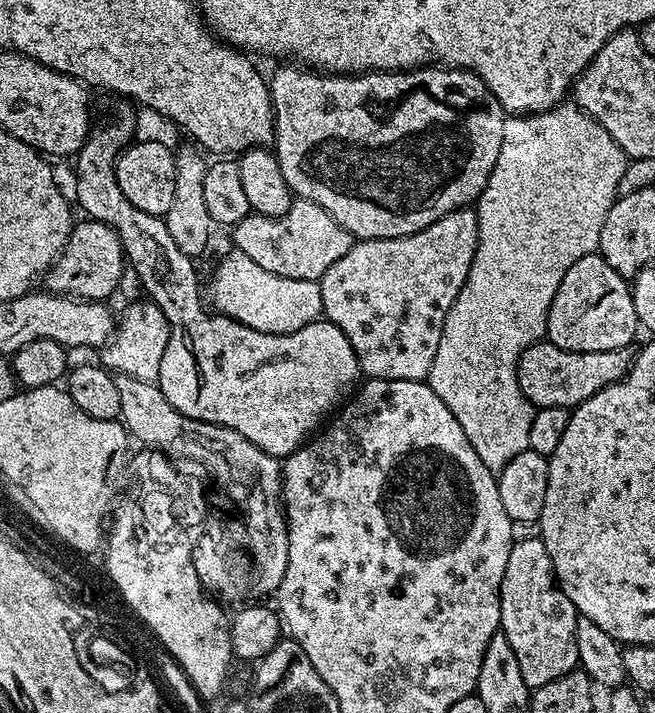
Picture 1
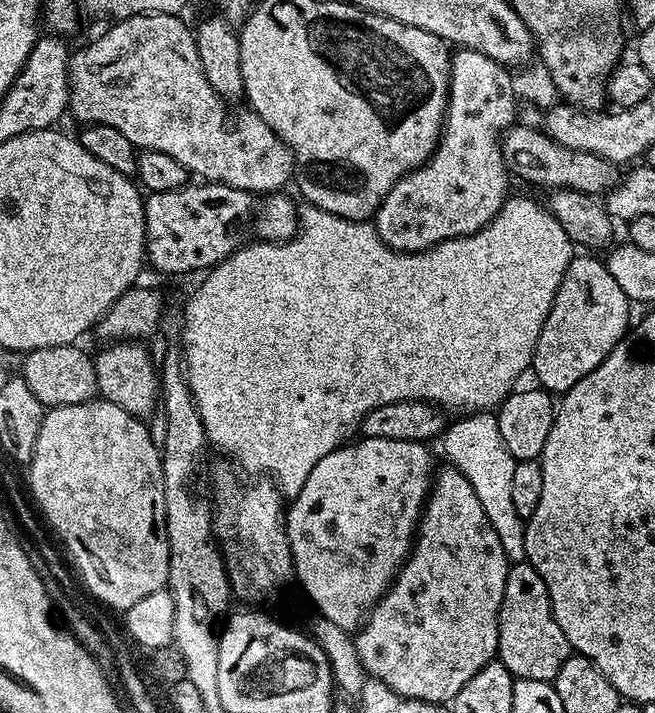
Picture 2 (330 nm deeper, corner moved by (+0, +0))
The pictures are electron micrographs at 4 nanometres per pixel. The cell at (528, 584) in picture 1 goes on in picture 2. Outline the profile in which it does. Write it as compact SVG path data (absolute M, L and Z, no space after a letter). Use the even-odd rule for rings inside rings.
M516 562L509 567L506 590L500 607L498 626L498 658L512 672L515 679L534 678L535 680L555 681L562 662L570 654L566 634L554 618L550 594L542 574L527 562Z

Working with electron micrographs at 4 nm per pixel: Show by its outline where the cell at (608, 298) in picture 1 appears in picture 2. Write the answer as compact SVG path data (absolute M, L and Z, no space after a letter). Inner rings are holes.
M576 254L573 255L570 266L566 270L566 274L562 278L562 282L558 286L558 294L554 298L554 302L550 306L550 314L546 318L546 322L542 326L542 334L538 334L538 342L536 349L532 355L532 366L530 369L531 375L536 375L535 383L543 388L545 392L553 394L563 394L571 390L582 378L586 378L586 374L590 374L590 370L594 370L605 360L606 357L614 350L614 346L618 346L618 342L623 340L626 333L629 331L630 323L628 324L628 307L630 301L626 294L622 294L622 289L618 287L618 282L614 282L614 277L610 274L607 263L603 259L595 260L595 255L592 254Z

